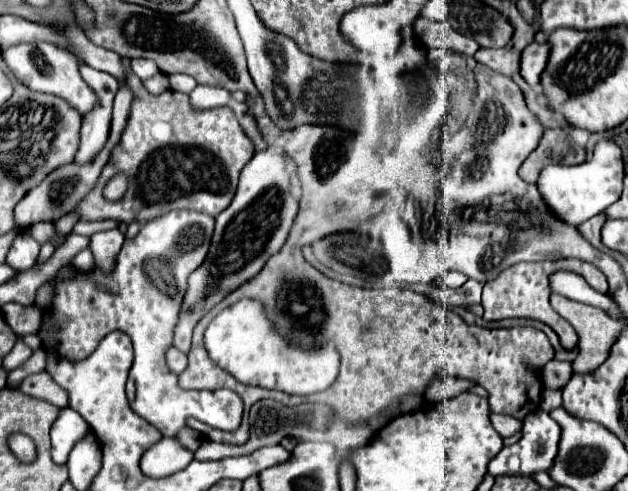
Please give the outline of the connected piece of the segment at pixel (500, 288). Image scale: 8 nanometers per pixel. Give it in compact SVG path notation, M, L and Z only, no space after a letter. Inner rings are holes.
M558 259L558 261L542 261L542 263L516 263L512 267L508 267L506 271L502 271L498 275L498 279L490 281L484 285L484 293L482 293L482 307L484 307L484 319L486 321L498 321L498 319L506 319L506 317L528 317L528 319L536 319L542 321L546 325L550 325L558 335L560 341L566 349L572 349L576 345L576 331L572 329L572 325L562 319L552 307L550 307L550 285L548 285L548 275L556 269L566 269L566 271L574 271L580 273L582 277L586 277L586 281L600 293L606 293L608 283L602 271L598 271L594 265L582 261L582 259Z

